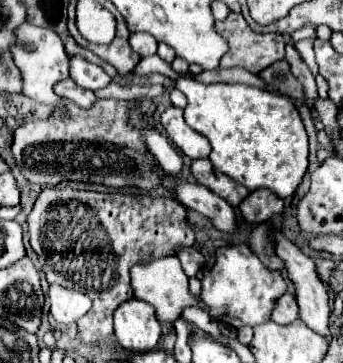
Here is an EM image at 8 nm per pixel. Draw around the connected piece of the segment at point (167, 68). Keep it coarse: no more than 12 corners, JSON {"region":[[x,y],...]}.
{"region":[[157,54],[141,58],[132,74],[160,73],[170,79],[185,77]]}

